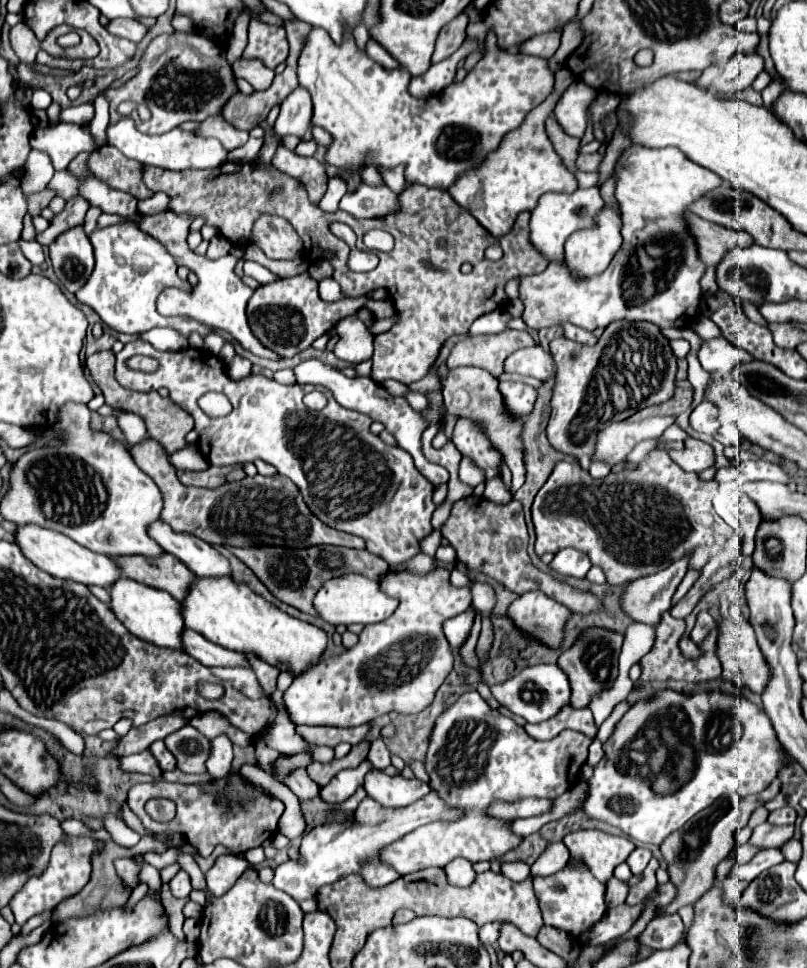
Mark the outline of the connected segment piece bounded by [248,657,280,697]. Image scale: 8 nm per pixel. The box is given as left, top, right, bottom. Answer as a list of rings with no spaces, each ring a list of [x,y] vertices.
[[[248,657],[248,663],[252,665],[252,671],[256,673],[260,687],[264,689],[264,695],[270,697],[276,691],[276,679],[280,675],[280,669],[276,669],[274,665],[268,665],[266,661],[260,661],[260,657]]]

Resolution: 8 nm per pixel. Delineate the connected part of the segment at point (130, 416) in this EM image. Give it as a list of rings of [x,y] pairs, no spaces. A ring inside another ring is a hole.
[[[102,405],[102,407],[98,409],[98,413],[100,413],[100,415],[112,415],[112,417],[116,417],[118,427],[122,429],[122,433],[124,433],[128,445],[138,443],[138,441],[142,441],[142,439],[148,437],[146,425],[144,425],[142,417],[136,415],[136,413],[130,413],[130,411],[124,411],[124,409],[114,409],[114,407],[110,407],[110,405]]]

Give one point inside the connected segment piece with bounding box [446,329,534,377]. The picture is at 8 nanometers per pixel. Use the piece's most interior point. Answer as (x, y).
(488, 352)

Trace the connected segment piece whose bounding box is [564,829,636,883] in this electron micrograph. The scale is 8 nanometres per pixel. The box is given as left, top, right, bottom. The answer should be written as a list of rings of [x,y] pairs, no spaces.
[[[600,829],[568,833],[564,843],[568,845],[572,859],[582,859],[592,875],[602,883],[606,883],[612,877],[614,867],[626,861],[626,857],[636,849],[628,837],[608,835]]]

